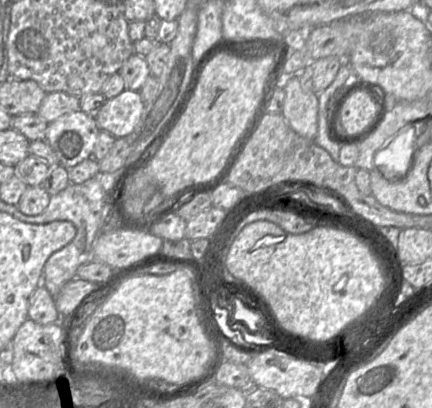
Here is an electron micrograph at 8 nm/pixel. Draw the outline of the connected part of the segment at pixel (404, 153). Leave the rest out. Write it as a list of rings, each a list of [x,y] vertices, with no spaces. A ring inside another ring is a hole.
[[[400,135],[375,153],[375,167],[387,180],[400,180],[410,162],[410,151]]]

